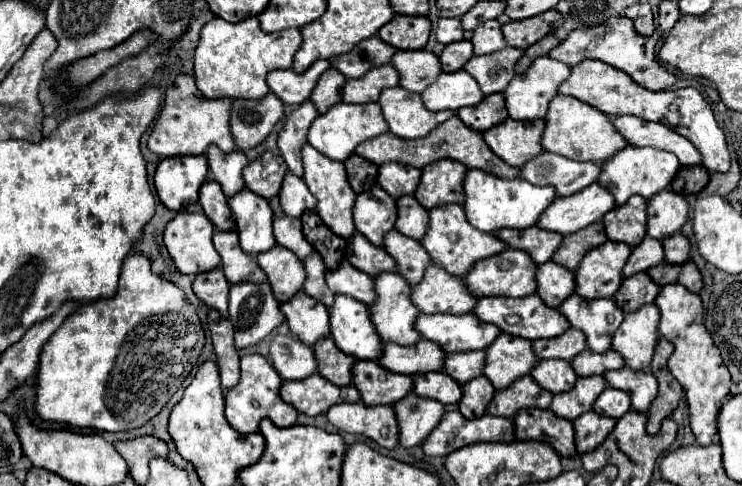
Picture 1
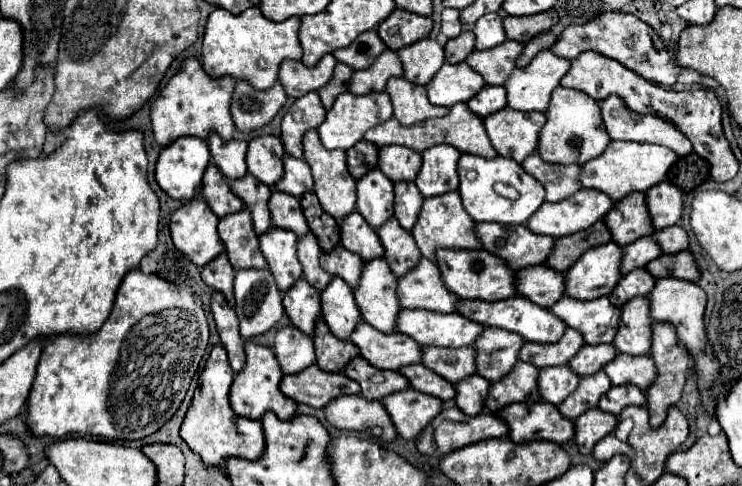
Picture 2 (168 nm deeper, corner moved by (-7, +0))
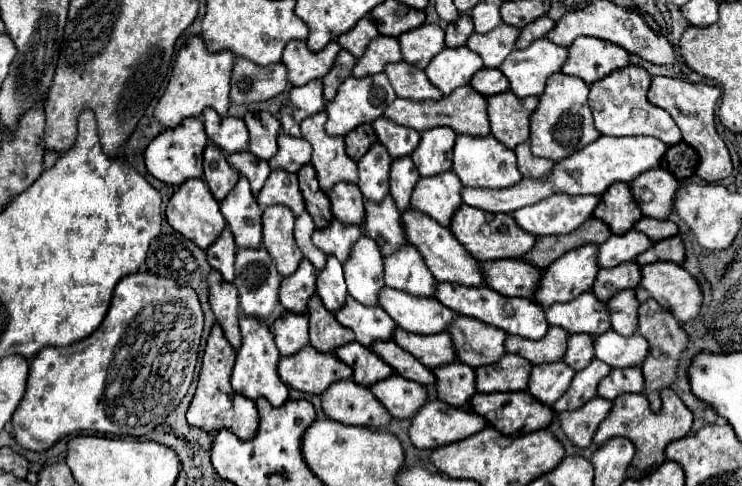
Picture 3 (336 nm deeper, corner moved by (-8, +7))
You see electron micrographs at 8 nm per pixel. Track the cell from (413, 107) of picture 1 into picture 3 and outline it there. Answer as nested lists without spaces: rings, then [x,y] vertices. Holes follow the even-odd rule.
[[[396,62],[396,64],[388,64],[388,68],[384,70],[386,76],[390,78],[390,84],[396,90],[398,98],[406,98],[406,100],[440,100],[440,90],[434,88],[428,80],[424,70],[408,64],[408,62]]]

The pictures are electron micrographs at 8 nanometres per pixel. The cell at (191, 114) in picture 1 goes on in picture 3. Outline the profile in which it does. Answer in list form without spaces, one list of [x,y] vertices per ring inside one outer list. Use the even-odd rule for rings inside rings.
[[[200,36],[188,38],[186,46],[178,52],[172,76],[168,80],[166,92],[156,104],[154,118],[164,128],[176,128],[186,118],[198,118],[204,108],[214,108],[220,116],[228,116],[230,106],[230,76],[232,76],[234,56],[232,52],[210,54]]]

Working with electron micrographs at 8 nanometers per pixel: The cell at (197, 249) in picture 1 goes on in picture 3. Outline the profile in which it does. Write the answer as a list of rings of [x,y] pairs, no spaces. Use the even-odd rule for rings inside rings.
[[[186,180],[170,198],[168,206],[166,206],[166,220],[168,224],[180,232],[182,236],[186,236],[188,240],[192,240],[198,248],[208,250],[216,238],[222,234],[226,220],[220,214],[220,204],[216,202],[216,198],[210,194],[208,186],[204,184],[204,180]]]

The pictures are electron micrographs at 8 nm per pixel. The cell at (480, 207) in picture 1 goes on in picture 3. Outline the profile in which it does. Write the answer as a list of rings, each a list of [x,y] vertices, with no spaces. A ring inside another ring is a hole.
[[[458,136],[454,146],[454,172],[458,174],[462,186],[466,188],[490,188],[502,190],[512,188],[522,180],[522,174],[516,166],[516,154],[510,148],[504,148],[494,136],[474,138],[474,136]]]

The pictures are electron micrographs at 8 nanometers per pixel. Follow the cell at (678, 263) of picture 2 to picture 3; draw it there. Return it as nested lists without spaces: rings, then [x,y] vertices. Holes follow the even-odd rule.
[[[678,236],[670,238],[670,240],[660,240],[656,242],[648,252],[640,254],[636,258],[636,262],[640,266],[646,266],[646,264],[654,264],[658,260],[668,260],[668,262],[674,262],[674,264],[682,264],[686,258],[686,250],[684,250],[684,244]]]

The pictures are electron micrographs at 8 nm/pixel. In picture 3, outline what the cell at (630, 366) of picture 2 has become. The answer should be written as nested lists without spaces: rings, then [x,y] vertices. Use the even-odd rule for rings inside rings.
[[[610,330],[608,334],[596,338],[596,358],[608,364],[610,368],[642,366],[646,356],[648,344],[640,334],[624,338],[614,330]]]

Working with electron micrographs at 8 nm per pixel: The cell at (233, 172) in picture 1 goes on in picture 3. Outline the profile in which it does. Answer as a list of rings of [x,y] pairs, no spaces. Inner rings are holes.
[[[208,108],[208,112],[204,112],[202,118],[206,136],[214,146],[224,150],[226,154],[238,154],[248,150],[248,130],[244,120],[232,116],[216,116],[212,108]]]

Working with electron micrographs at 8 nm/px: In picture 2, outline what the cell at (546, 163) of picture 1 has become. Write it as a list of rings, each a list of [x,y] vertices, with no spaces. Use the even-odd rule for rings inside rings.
[[[533,153],[527,155],[521,167],[545,187],[545,201],[563,201],[581,189],[581,165],[553,165],[545,163],[537,153]]]

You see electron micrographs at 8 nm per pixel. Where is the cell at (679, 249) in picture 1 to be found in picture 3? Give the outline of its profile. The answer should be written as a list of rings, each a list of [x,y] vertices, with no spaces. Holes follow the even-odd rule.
[[[642,218],[640,222],[636,222],[636,228],[640,232],[644,232],[650,240],[658,242],[658,240],[666,240],[666,238],[672,238],[678,234],[678,226],[670,220],[654,220],[654,218]]]

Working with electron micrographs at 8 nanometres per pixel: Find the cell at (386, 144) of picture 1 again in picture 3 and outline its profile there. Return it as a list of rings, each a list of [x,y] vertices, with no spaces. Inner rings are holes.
[[[472,86],[456,88],[456,92],[452,92],[450,96],[444,96],[440,100],[424,100],[424,104],[396,98],[384,110],[382,118],[390,120],[394,124],[412,128],[416,132],[426,132],[426,130],[436,128],[436,126],[448,126],[456,134],[468,134],[468,136],[488,136],[490,134],[490,122],[486,116],[486,98],[480,96],[478,92],[472,92]]]

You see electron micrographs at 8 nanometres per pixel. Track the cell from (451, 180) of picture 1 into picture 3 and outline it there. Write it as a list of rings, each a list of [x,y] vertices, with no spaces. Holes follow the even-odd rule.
[[[432,128],[422,134],[422,140],[412,152],[420,176],[438,176],[452,170],[452,148],[456,134],[450,128]]]

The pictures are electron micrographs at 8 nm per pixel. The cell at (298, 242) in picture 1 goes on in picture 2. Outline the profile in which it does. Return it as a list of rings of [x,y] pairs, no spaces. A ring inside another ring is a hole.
[[[273,191],[271,199],[269,199],[269,211],[271,211],[271,221],[275,227],[289,229],[299,237],[309,231],[303,209],[299,205],[299,199],[295,199],[293,195]]]

